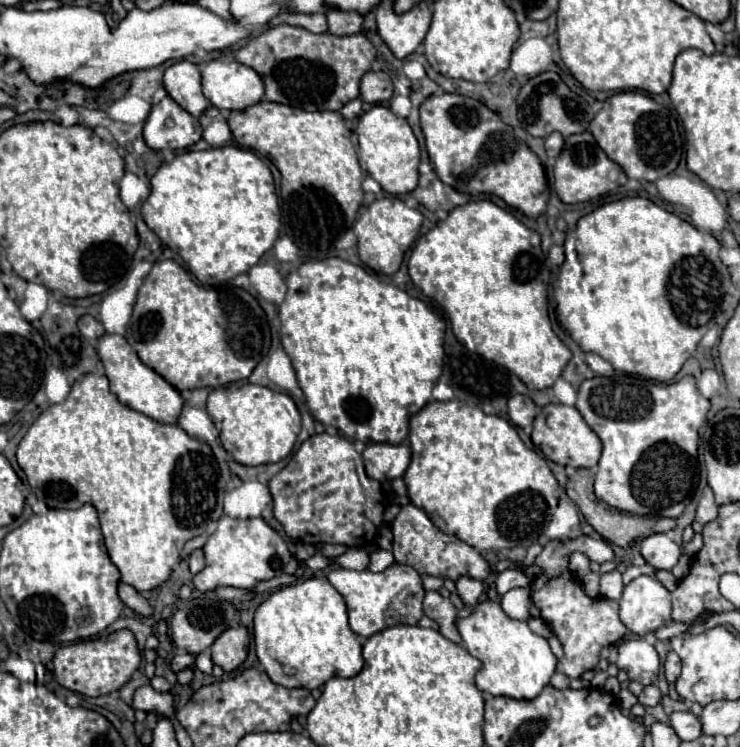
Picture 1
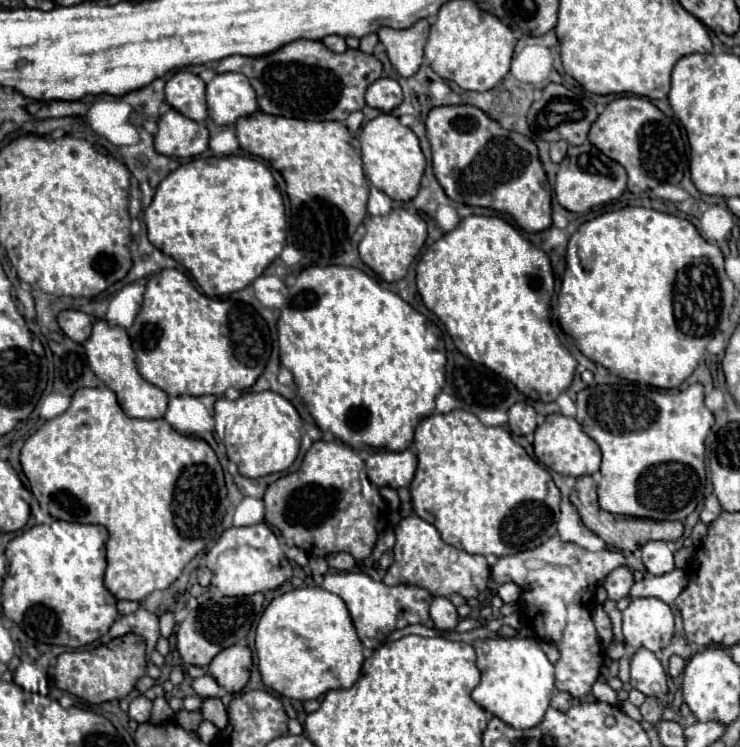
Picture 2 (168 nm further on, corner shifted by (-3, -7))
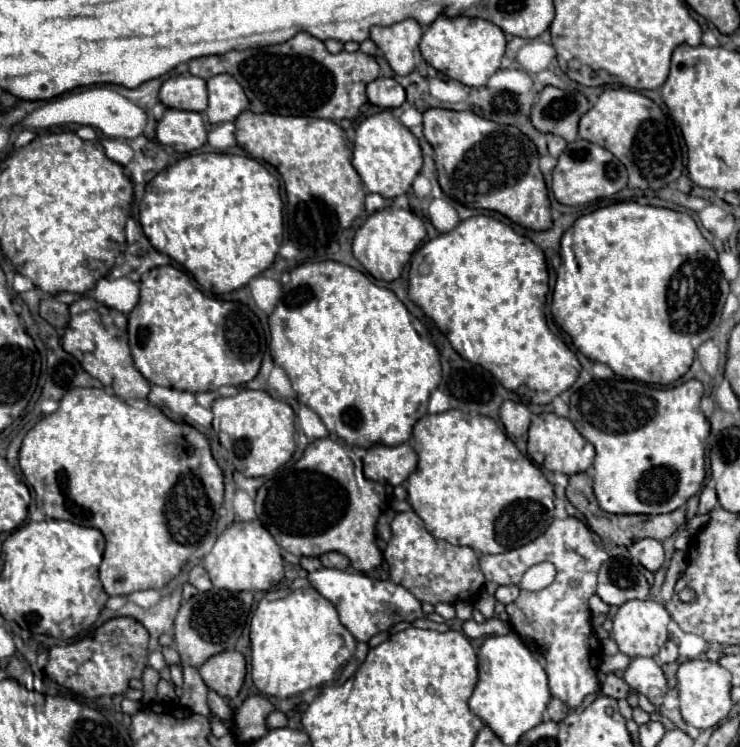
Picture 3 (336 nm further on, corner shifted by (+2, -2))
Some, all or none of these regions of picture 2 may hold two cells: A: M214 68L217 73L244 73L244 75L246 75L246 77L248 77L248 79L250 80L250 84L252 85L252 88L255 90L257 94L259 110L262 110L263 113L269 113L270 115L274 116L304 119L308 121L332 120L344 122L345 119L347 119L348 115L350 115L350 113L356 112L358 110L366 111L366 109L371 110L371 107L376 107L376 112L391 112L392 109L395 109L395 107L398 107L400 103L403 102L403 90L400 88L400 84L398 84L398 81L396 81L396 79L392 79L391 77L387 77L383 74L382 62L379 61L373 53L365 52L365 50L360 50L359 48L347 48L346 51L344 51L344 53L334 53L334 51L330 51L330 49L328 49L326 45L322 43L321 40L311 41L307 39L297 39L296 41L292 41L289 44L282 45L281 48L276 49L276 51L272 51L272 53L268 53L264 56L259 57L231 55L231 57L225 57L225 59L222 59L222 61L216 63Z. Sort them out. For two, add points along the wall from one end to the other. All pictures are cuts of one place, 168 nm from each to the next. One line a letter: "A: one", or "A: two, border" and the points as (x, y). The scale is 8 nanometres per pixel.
A: two, border (383, 75), (375, 80), (364, 93), (367, 108)

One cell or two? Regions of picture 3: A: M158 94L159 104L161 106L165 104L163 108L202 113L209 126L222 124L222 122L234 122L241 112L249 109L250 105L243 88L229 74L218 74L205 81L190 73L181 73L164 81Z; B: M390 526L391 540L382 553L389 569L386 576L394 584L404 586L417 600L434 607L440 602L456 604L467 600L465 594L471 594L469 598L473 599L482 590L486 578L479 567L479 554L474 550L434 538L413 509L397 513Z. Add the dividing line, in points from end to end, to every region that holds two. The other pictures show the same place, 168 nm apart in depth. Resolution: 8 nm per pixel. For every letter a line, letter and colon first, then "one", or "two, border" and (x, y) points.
A: two, border (206, 81), (207, 104), (203, 111), (204, 113)
B: one

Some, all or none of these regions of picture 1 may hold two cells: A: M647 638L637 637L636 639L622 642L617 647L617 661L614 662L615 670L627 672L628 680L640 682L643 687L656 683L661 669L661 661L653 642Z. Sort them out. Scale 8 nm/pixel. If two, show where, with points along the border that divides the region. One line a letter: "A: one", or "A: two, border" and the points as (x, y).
A: one

